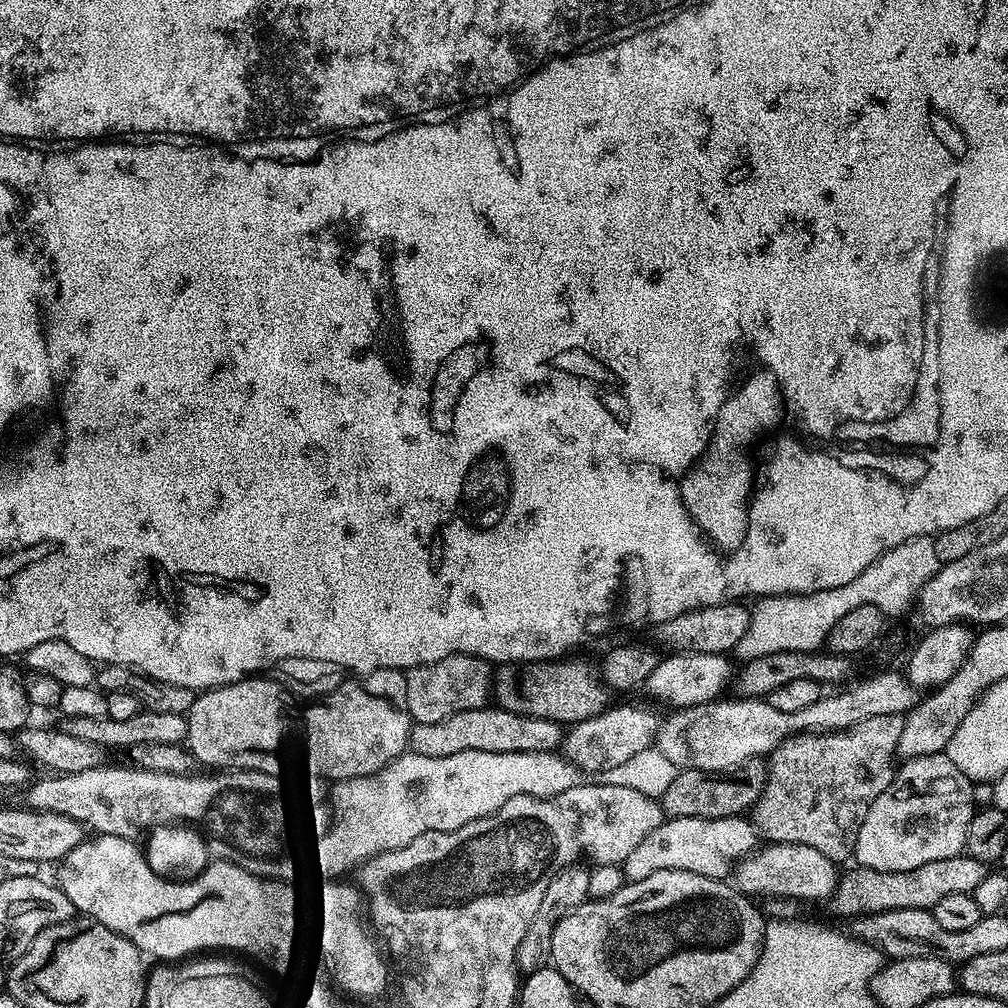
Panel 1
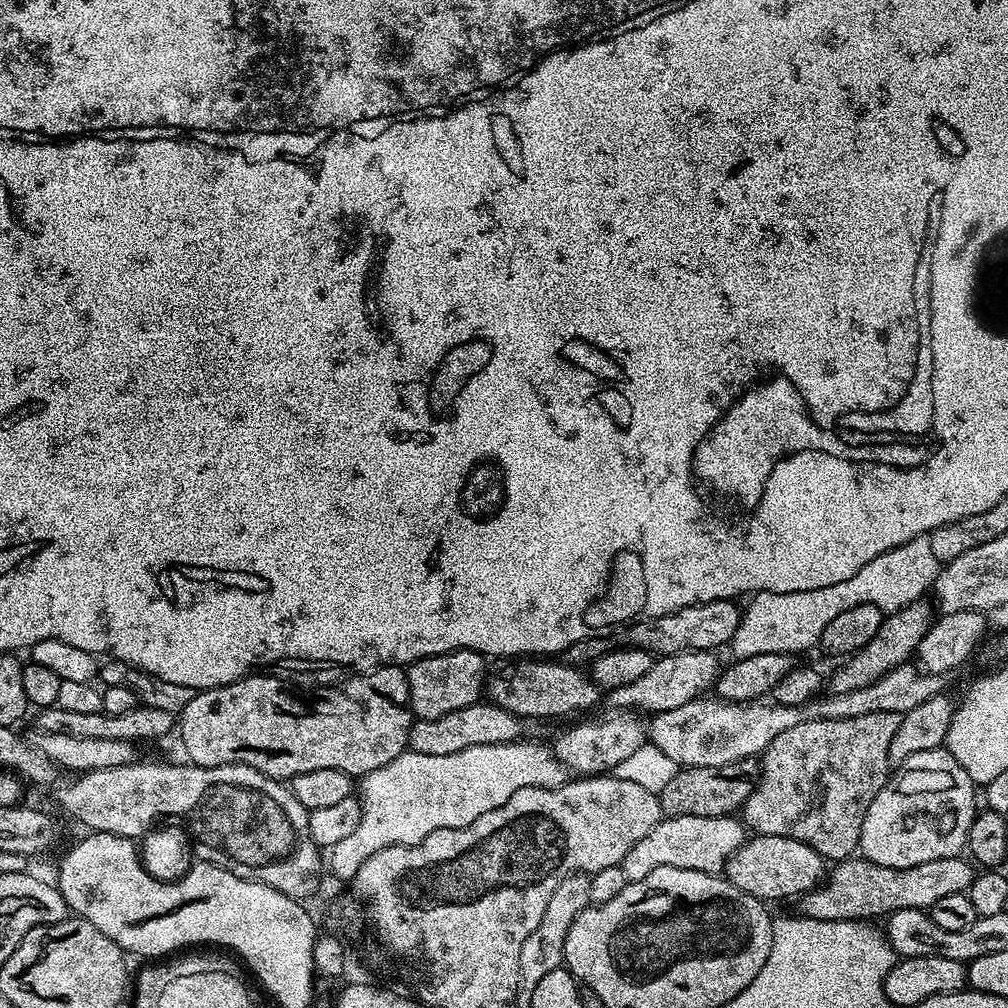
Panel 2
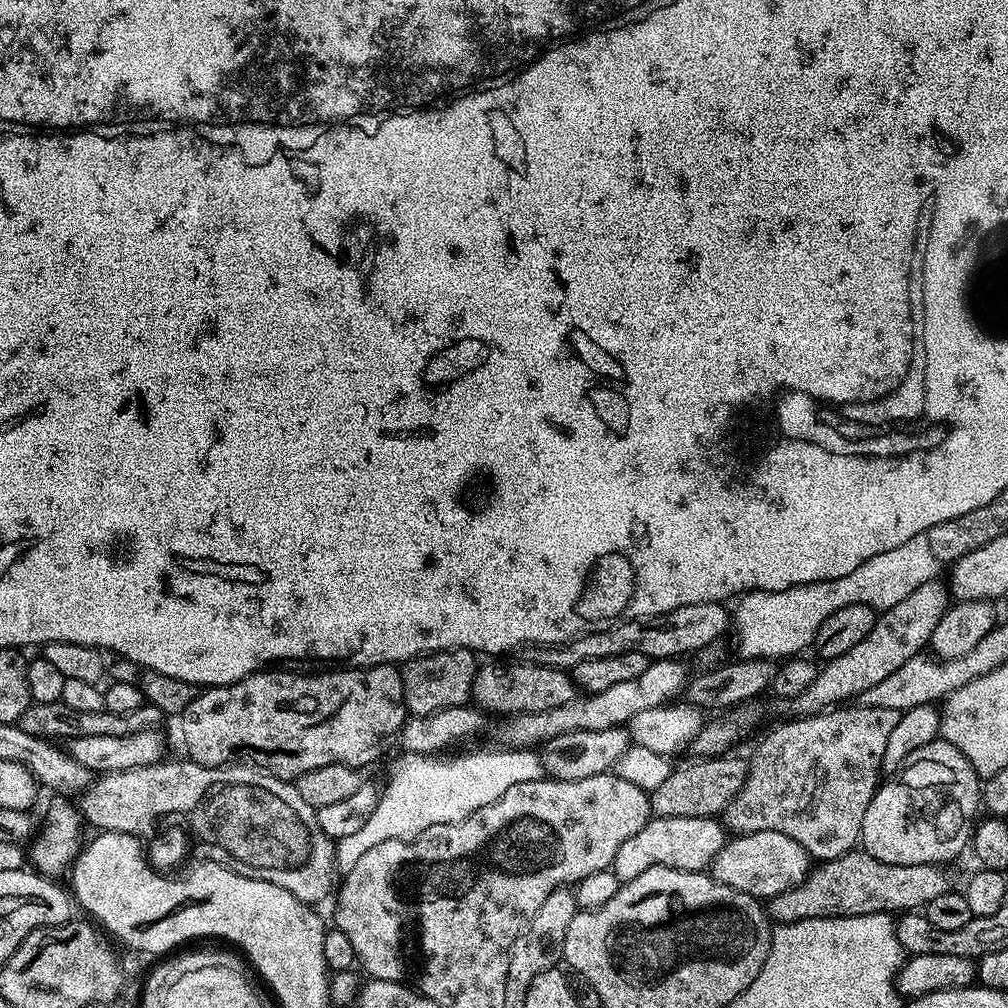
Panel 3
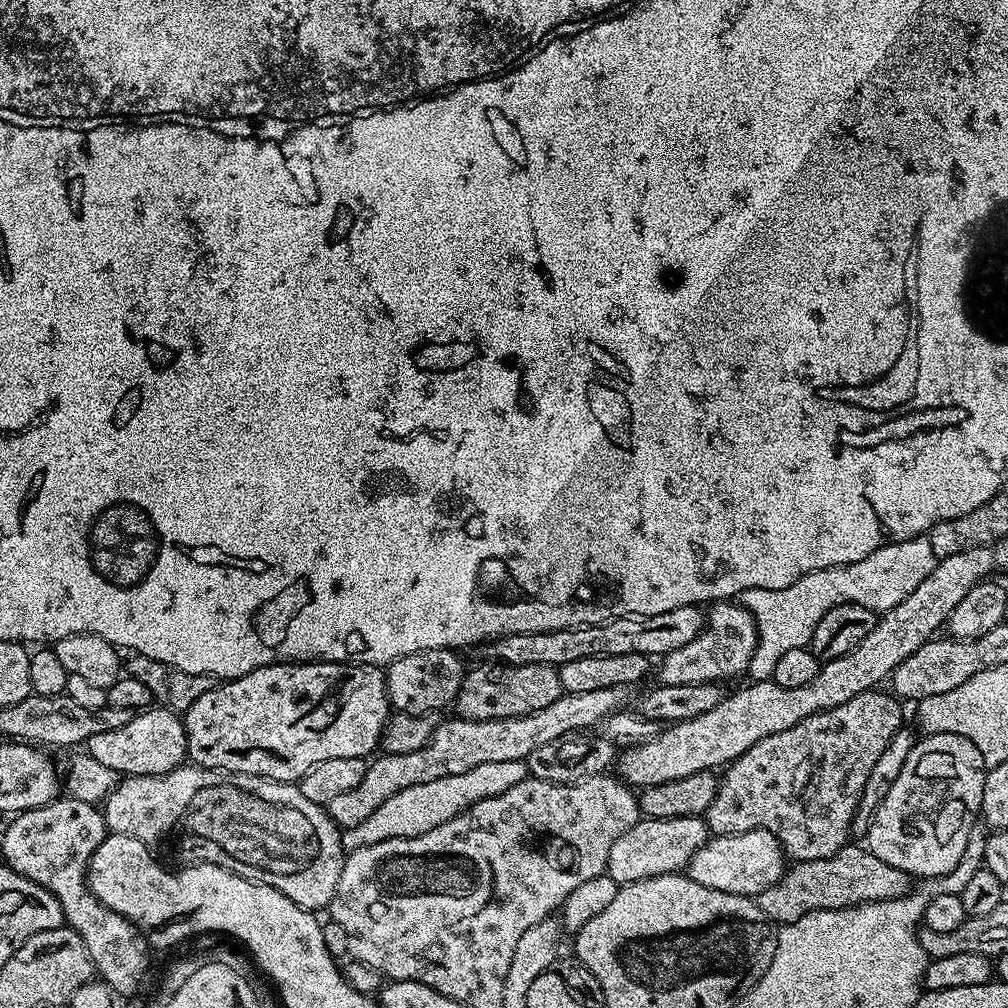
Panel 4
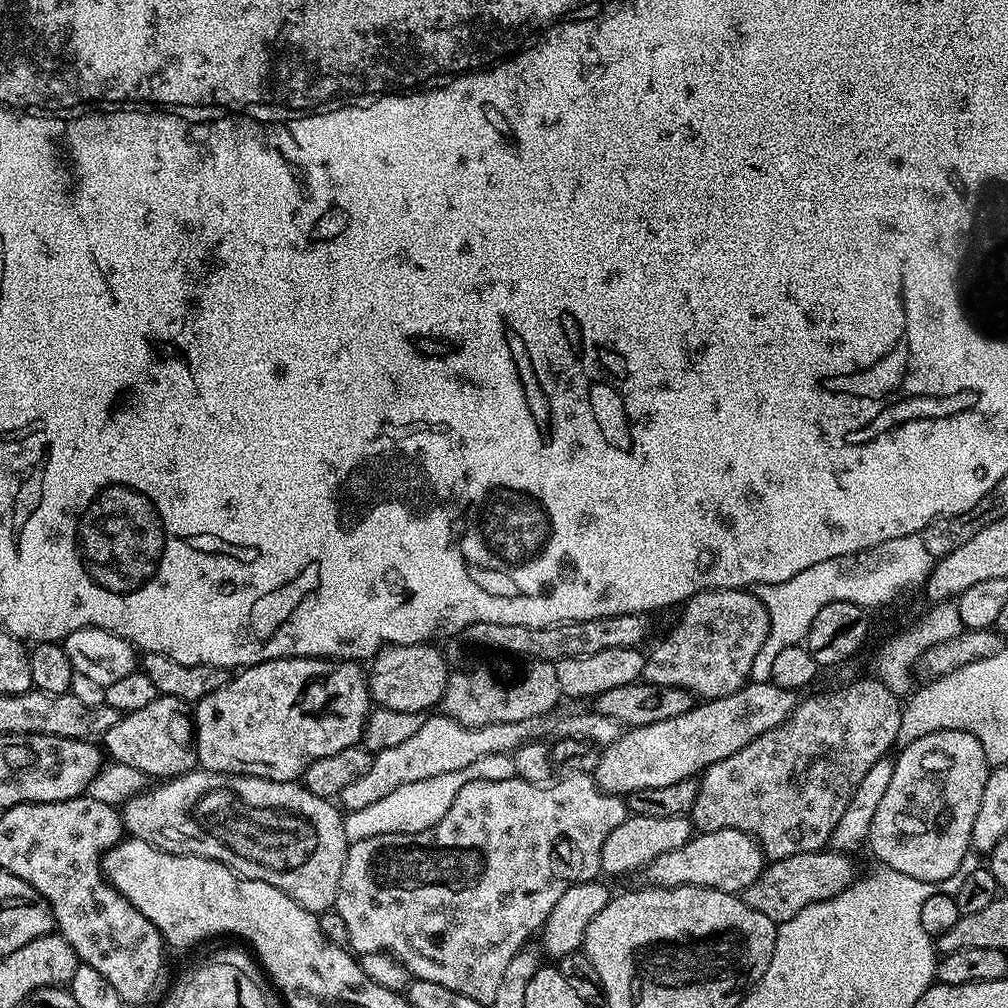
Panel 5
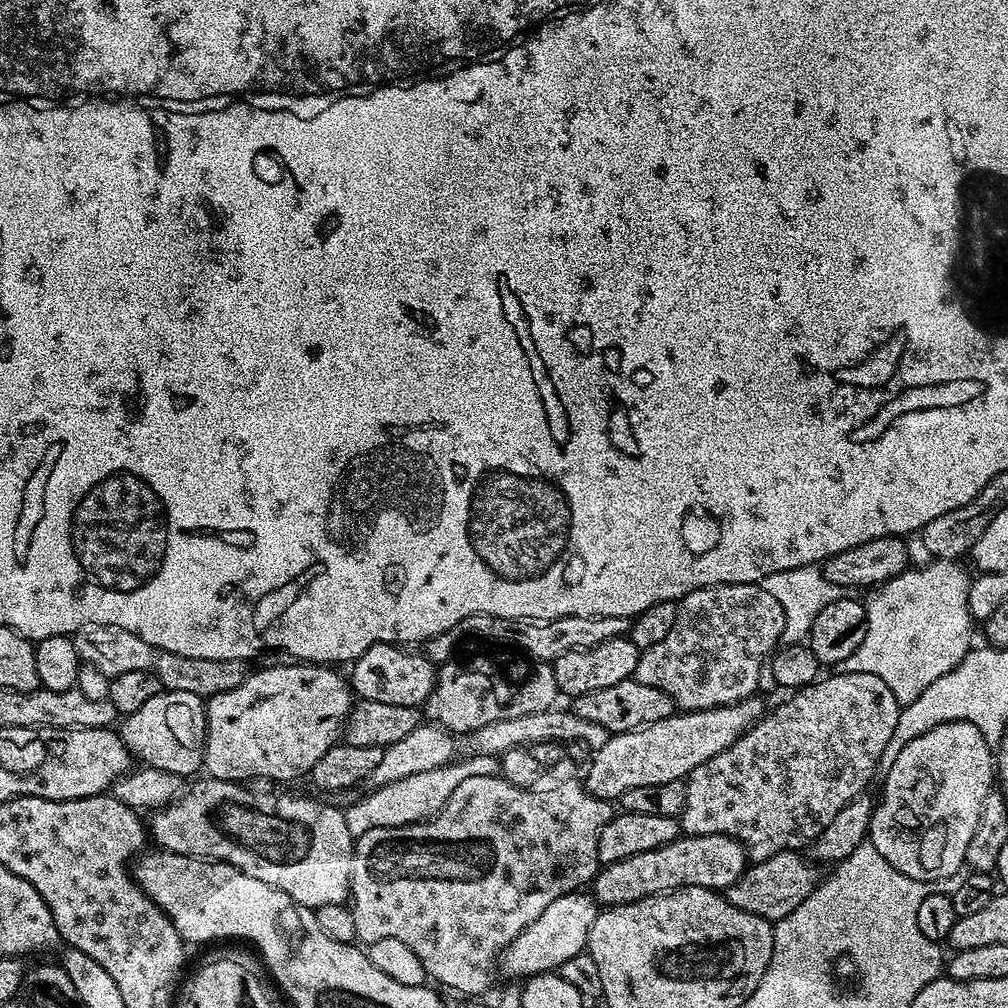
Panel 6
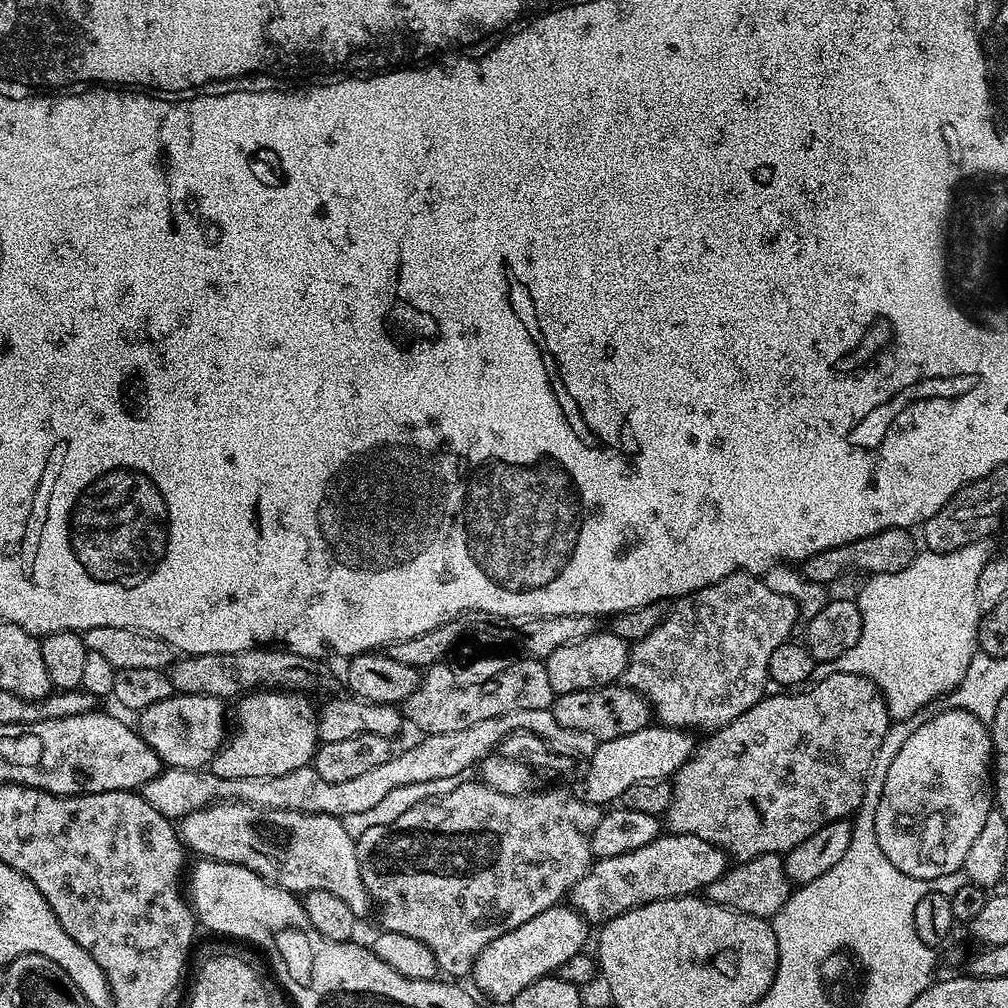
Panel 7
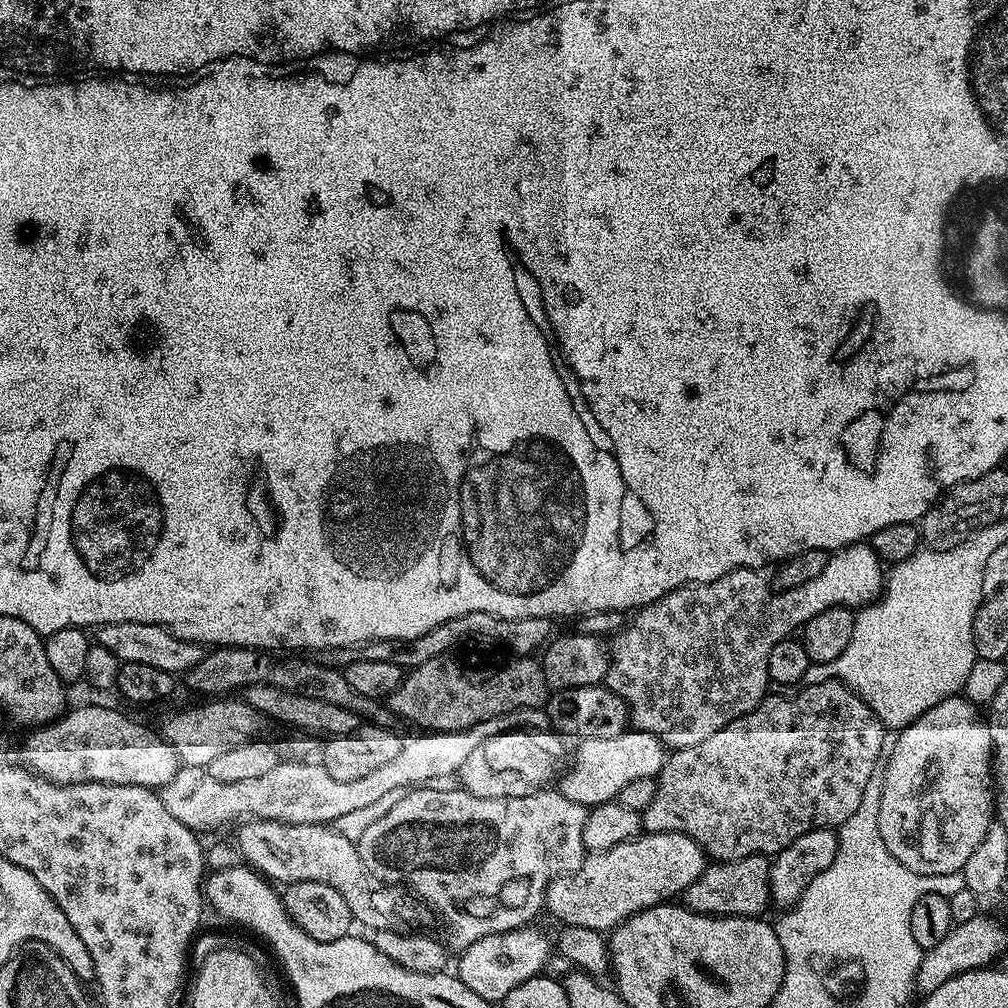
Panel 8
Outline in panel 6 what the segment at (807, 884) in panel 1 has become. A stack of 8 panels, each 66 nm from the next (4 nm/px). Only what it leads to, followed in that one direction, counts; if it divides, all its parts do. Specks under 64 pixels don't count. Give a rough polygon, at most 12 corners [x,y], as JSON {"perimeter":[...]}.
{"perimeter":[[685,836],[603,865],[597,905],[677,888],[727,890],[746,867],[733,836]]}

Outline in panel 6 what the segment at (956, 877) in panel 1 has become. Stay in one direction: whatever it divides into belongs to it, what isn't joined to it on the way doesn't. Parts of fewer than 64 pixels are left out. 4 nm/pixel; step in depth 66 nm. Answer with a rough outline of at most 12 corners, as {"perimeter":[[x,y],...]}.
{"perimeter":[[796,850],[749,863],[730,906],[773,922],[818,883]]}

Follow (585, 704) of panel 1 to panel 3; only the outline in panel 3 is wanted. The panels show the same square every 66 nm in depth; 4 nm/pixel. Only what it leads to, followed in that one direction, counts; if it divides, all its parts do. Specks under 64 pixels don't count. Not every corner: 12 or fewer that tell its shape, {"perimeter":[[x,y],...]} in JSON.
{"perimeter":[[484,664],[472,700],[485,713],[553,710],[576,699],[562,668]]}

